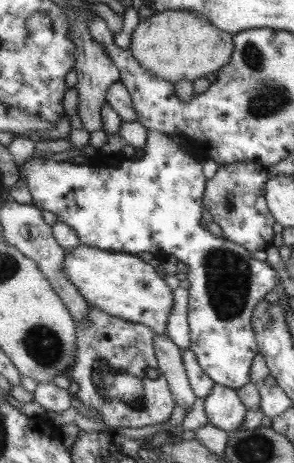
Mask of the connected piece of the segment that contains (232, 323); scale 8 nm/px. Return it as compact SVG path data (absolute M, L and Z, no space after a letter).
M147 129L145 138L145 146L142 147L143 154L139 156L137 162L121 162L119 168L89 168L89 166L81 166L81 164L69 164L67 161L55 161L52 159L27 158L22 164L18 162L18 179L25 182L27 190L31 195L30 204L39 210L47 210L51 214L55 214L57 221L70 226L75 231L75 236L79 239L79 244L95 248L97 250L105 250L107 252L121 252L125 254L137 255L140 252L149 252L152 254L161 253L162 255L171 255L179 262L183 262L187 271L187 282L189 282L188 305L186 308L186 320L190 334L189 350L195 354L197 364L201 366L201 370L214 382L221 386L227 386L233 390L249 383L249 366L251 360L257 353L257 347L254 332L251 328L250 319L254 306L263 299L263 296L270 290L274 289L276 272L265 261L256 260L250 252L247 252L242 246L228 241L223 236L215 237L207 231L205 224L200 222L202 211L202 194L206 179L202 174L202 167L199 163L198 155L189 155L187 152L181 151L179 143L171 140L170 135L166 135L159 130Z

